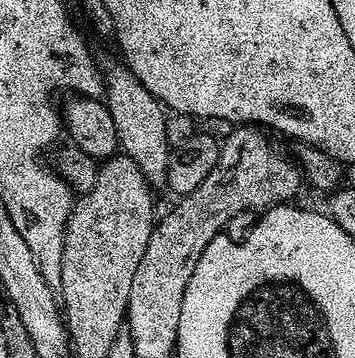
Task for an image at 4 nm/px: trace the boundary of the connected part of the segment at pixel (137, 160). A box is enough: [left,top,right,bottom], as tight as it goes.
[104,72,166,184]

